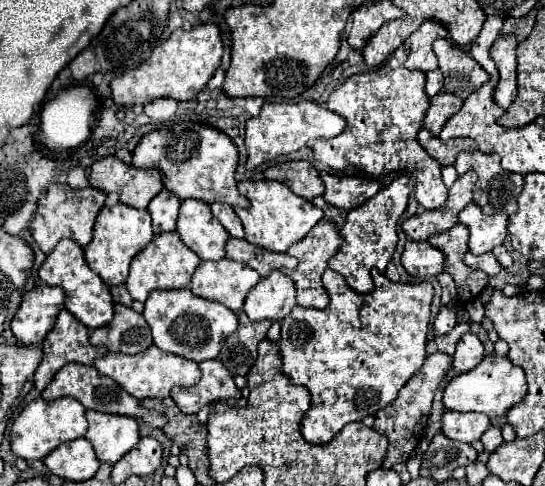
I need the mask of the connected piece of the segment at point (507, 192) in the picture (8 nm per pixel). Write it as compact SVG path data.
M462 151L458 153L454 167L460 175L468 169L476 171L478 181L474 187L474 203L486 215L498 211L508 215L516 213L516 197L522 191L524 177L518 173L504 173L504 169L500 169L500 157L480 151Z

